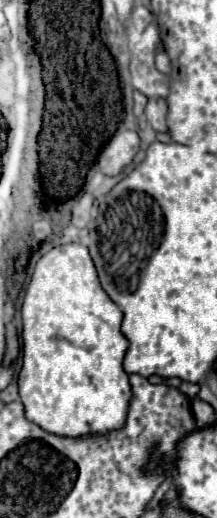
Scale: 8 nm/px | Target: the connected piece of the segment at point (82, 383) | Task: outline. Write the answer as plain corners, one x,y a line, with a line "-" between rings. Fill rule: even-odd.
66,243
66,245
58,245
52,247
48,253
44,253
32,273
30,285
26,289
26,303
22,305
22,369
18,375
18,389
20,389
20,399
24,403
26,409
26,417
40,425
44,431
54,433
54,435
62,435
62,437
82,437
82,435
98,435
98,433
108,433
114,429
120,429
126,421
126,413
128,413
128,403
132,397
132,389
128,383
128,373
122,369
122,359
124,353
128,349
128,339
122,335
120,331
120,323
122,323
122,311
120,307
106,295
106,291
100,287
94,263
90,259
90,253
84,245
80,243

